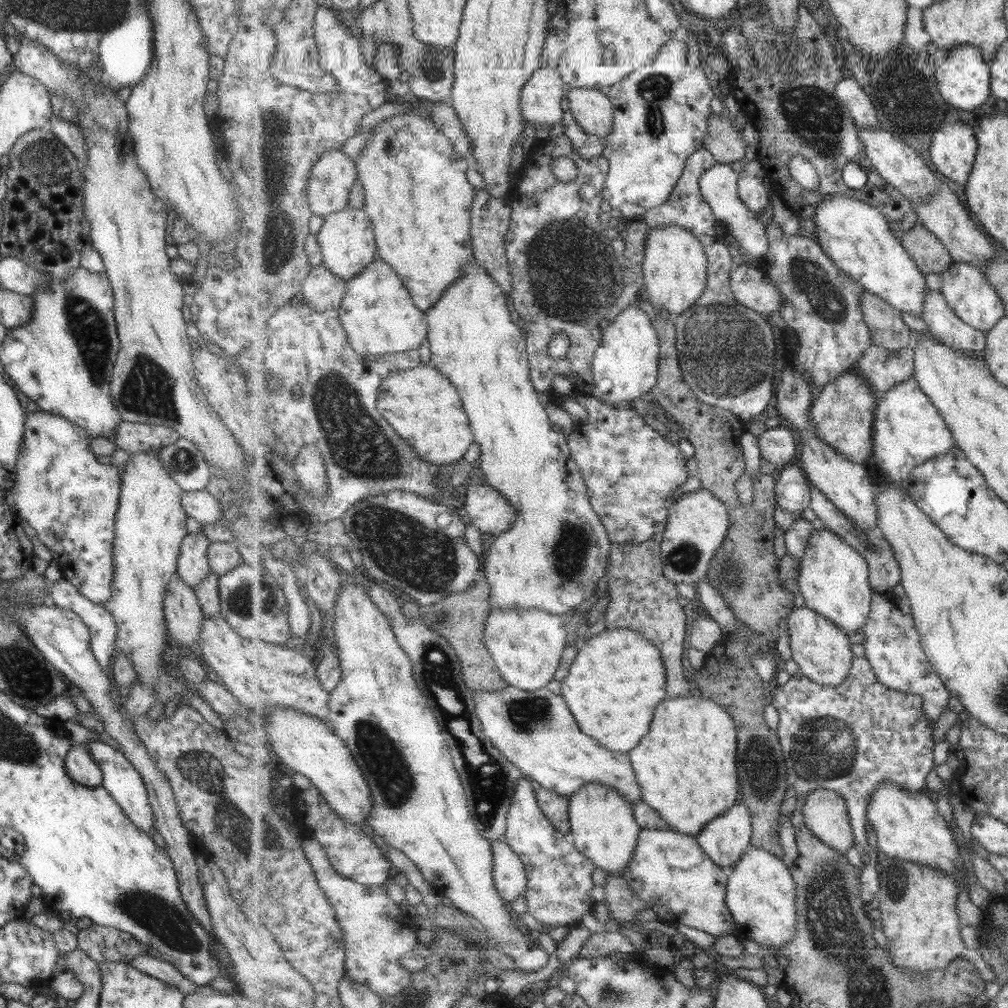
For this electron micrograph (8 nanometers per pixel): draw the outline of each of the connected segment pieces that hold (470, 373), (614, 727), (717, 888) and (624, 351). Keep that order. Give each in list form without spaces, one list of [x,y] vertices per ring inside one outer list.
[[[473,261],[462,268],[462,277],[426,315],[431,364],[459,386],[474,439],[480,446],[478,464],[486,476],[486,484],[501,491],[517,511],[515,525],[507,533],[496,536],[483,558],[482,572],[492,586],[491,604],[494,608],[541,608],[551,614],[567,614],[587,607],[597,596],[597,584],[608,576],[611,539],[591,504],[582,470],[572,459],[568,435],[553,430],[545,406],[539,402],[530,375],[526,335],[509,314],[504,290]]]
[[[605,628],[580,645],[576,657],[568,670],[568,675],[561,684],[562,697],[570,706],[575,718],[579,718],[579,726],[583,726],[585,734],[593,738],[609,750],[628,753],[641,742],[641,738],[649,732],[653,714],[661,700],[668,698],[666,666],[663,664],[662,652],[654,644],[646,640],[630,628]]]
[[[643,829],[624,876],[659,920],[673,926],[682,923],[716,938],[733,934],[740,927],[726,903],[731,873],[731,868],[721,868],[711,860],[695,836],[673,830]]]
[[[627,308],[606,328],[594,356],[594,388],[592,395],[614,407],[631,406],[637,398],[651,392],[659,376],[661,349],[658,331],[650,316],[641,308]]]

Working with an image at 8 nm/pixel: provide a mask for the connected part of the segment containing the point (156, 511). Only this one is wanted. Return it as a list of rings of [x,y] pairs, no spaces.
[[[158,450],[131,453],[123,465],[125,471],[119,474],[120,493],[112,541],[113,580],[110,597],[101,604],[113,617],[116,628],[113,658],[117,654],[125,654],[138,684],[152,688],[157,701],[166,703],[179,694],[179,704],[198,712],[211,726],[230,728],[203,697],[190,690],[180,677],[167,674],[161,665],[165,639],[169,638],[162,609],[165,587],[175,578],[181,541],[188,534],[185,527],[187,516],[179,503],[181,490],[161,466]]]

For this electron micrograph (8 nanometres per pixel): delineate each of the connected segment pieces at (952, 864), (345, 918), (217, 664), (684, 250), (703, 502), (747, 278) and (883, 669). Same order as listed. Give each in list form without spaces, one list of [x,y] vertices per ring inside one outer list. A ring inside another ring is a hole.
[[[889,782],[877,787],[872,798],[867,816],[868,822],[876,831],[877,847],[881,852],[894,859],[939,867],[953,878],[959,876],[957,868],[960,868],[964,879],[967,880],[955,835],[949,829],[945,818],[939,814],[937,803],[931,800],[929,794],[905,790]]]
[[[309,838],[303,845],[318,883],[334,906],[344,930],[347,943],[346,974],[355,983],[371,987],[383,999],[383,1003],[399,997],[401,991],[413,981],[412,972],[402,965],[402,958],[408,951],[415,950],[419,942],[419,924],[390,897],[387,886],[367,886],[345,878],[335,870],[319,841]]]
[[[204,616],[197,637],[196,648],[200,660],[204,660],[219,678],[224,687],[236,698],[239,704],[248,710],[266,710],[267,708],[294,708],[319,718],[330,718],[330,692],[324,689],[318,677],[316,659],[295,652],[290,645],[283,647],[264,641],[249,641],[233,632],[233,629],[219,616]]]
[[[677,225],[650,227],[644,257],[644,284],[657,312],[666,312],[669,319],[685,314],[697,304],[709,282],[709,261],[702,242],[690,230]]]
[[[701,487],[683,494],[670,508],[668,526],[662,544],[663,571],[671,582],[696,586],[709,576],[716,550],[723,547],[731,527],[730,515],[717,495]]]
[[[750,263],[735,267],[730,285],[735,298],[751,310],[767,317],[775,312],[781,314],[784,296],[763,267],[755,268]]]
[[[874,592],[869,620],[860,630],[858,639],[865,648],[866,657],[878,679],[891,690],[920,694],[923,710],[932,720],[939,720],[953,696],[943,679],[935,672],[930,658],[923,649],[921,635],[916,627],[908,597],[899,599],[891,593]]]

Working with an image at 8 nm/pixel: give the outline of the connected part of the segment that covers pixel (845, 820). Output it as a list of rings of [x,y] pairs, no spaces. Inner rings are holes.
[[[817,789],[806,796],[801,810],[805,824],[829,846],[846,852],[856,843],[851,812],[846,798],[829,789]]]

